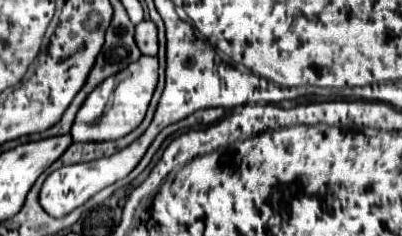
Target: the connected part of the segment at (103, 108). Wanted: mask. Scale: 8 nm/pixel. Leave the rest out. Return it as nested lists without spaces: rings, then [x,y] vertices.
[[[142,55],[138,61],[130,63],[118,75],[108,77],[102,81],[86,99],[84,107],[78,111],[76,121],[72,125],[72,139],[74,141],[114,141],[130,131],[134,131],[150,105],[154,89],[158,85],[158,57]]]

